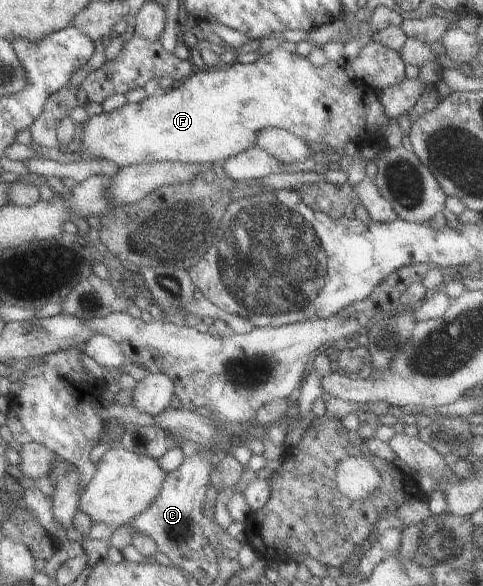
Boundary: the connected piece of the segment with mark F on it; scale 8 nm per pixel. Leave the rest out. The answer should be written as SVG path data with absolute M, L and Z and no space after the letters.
M274 48L269 53L261 55L259 59L253 61L253 63L242 64L234 61L226 66L220 67L206 67L201 71L194 69L186 78L180 83L176 83L172 91L161 94L160 92L154 93L151 96L147 96L139 103L126 102L122 107L114 109L110 112L102 112L98 115L94 115L88 118L83 123L81 131L81 138L79 139L78 154L85 158L104 159L110 161L117 169L124 168L125 166L131 166L133 164L150 164L153 162L179 162L186 164L213 164L214 162L221 162L229 156L235 155L240 151L243 151L246 147L252 145L256 131L261 128L281 128L297 137L300 137L304 142L314 141L317 143L323 143L328 147L328 150L338 150L347 141L353 141L357 143L357 134L359 133L359 143L367 145L374 139L367 139L367 137L375 137L378 131L378 125L386 122L395 122L395 120L389 120L383 113L380 101L378 100L379 92L374 91L361 83L352 82L349 77L343 72L343 64L336 61L326 61L324 65L319 68L313 67L307 58L300 56L297 52L284 51L281 48Z

